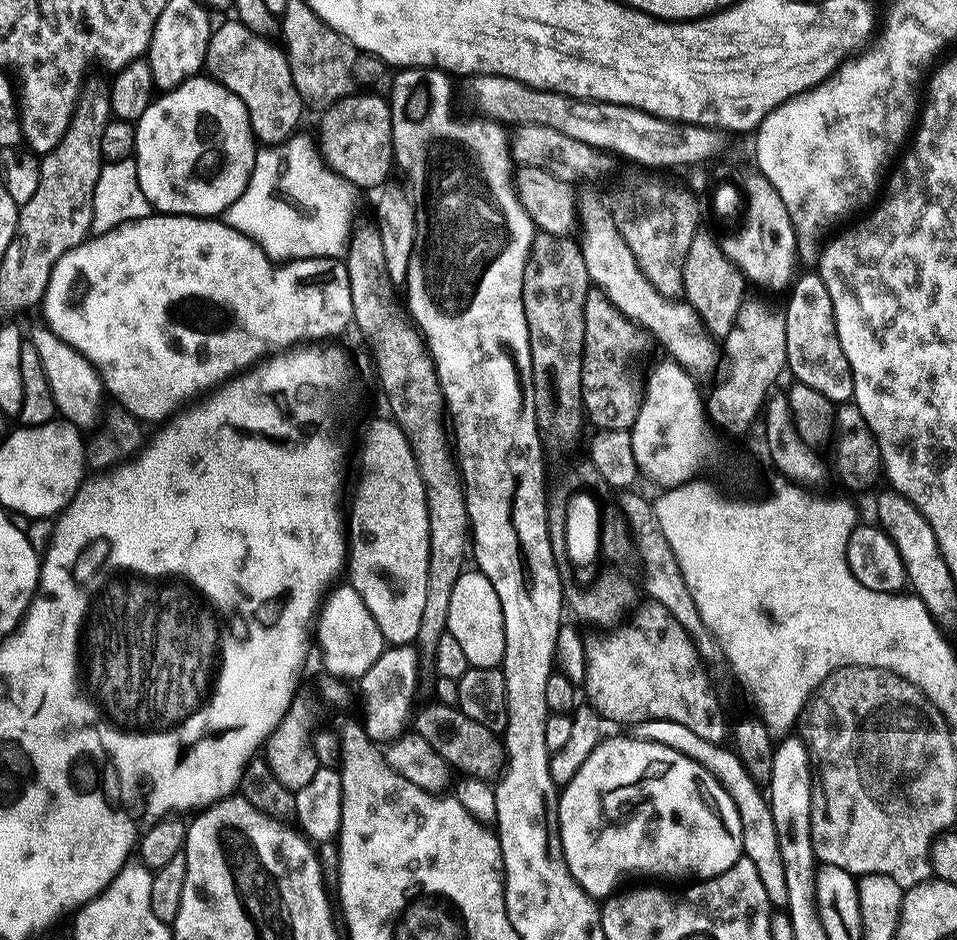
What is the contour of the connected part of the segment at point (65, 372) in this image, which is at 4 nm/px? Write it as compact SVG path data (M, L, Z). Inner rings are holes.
M47 326L34 329L30 342L40 359L48 389L56 403L57 413L80 430L86 430L96 419L100 420L100 407L103 406L104 400L106 401L106 389L102 383L101 373L96 371L94 365L77 348L71 348L69 344L58 339Z

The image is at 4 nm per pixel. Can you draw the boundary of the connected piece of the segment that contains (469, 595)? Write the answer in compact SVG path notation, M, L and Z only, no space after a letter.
M465 570L454 582L454 590L450 594L450 614L448 615L448 630L454 634L455 640L462 646L466 654L466 662L474 668L500 668L504 662L506 650L506 630L502 618L502 602L498 602L498 594L490 586L490 582L478 570Z

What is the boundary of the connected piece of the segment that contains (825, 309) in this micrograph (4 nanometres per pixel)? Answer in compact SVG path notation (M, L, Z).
M808 270L805 276L800 274L795 277L787 296L788 309L782 317L786 334L787 371L792 371L796 375L795 379L810 386L810 390L818 390L818 394L831 400L833 405L847 405L852 400L854 378L850 362L846 362L846 354L842 354L842 342L838 342L834 302L830 302L830 290L826 290L826 282L822 282L815 271Z

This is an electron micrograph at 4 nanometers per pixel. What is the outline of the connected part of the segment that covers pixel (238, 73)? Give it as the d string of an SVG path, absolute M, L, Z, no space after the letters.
M229 18L225 24L217 23L208 43L204 68L212 80L247 106L257 141L264 146L280 146L295 133L292 131L299 126L306 105L294 86L285 49L268 40L271 39L267 35L257 34L235 18Z

